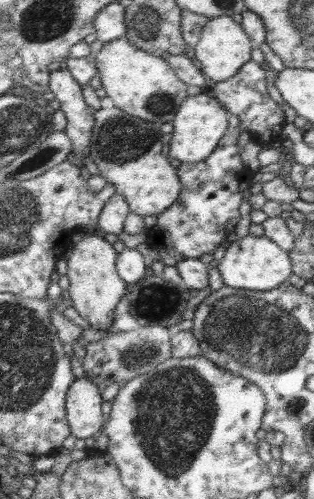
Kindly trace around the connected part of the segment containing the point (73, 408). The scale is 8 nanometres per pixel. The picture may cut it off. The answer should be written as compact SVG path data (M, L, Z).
M86 377L76 378L68 388L65 399L70 434L85 439L102 430L103 410L101 390Z

